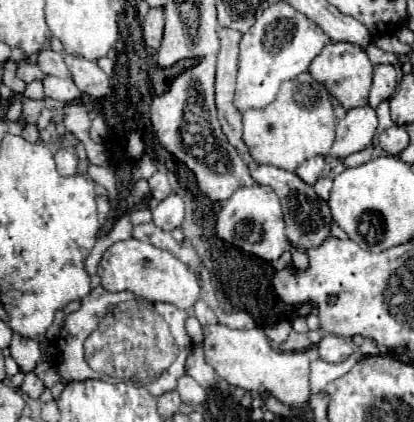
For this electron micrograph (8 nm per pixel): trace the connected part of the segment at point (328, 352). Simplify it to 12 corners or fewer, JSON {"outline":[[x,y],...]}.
{"outline":[[327,334],[319,344],[319,358],[343,362],[353,352],[349,338]]}

